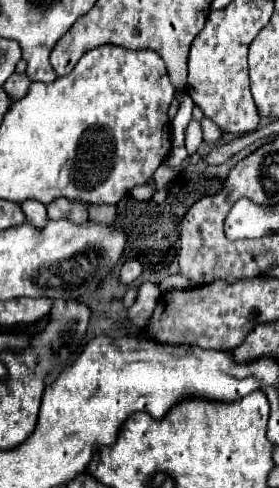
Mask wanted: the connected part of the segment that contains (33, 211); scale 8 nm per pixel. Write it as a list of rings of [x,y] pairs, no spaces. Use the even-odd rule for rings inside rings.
[[[25,201],[21,205],[27,223],[31,223],[35,229],[43,229],[47,225],[47,209],[39,201]]]

